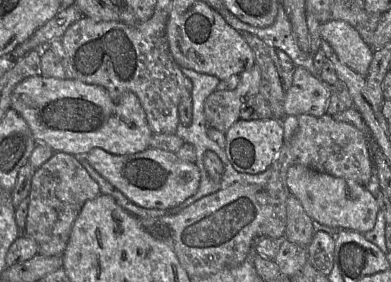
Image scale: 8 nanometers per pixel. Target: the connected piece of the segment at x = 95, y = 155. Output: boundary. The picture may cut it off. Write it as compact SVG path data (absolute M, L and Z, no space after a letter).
M94 148L85 157L128 200L147 209L176 207L193 196L200 185L200 171L195 163L182 161L175 153L157 148L128 155L113 155L101 148Z

